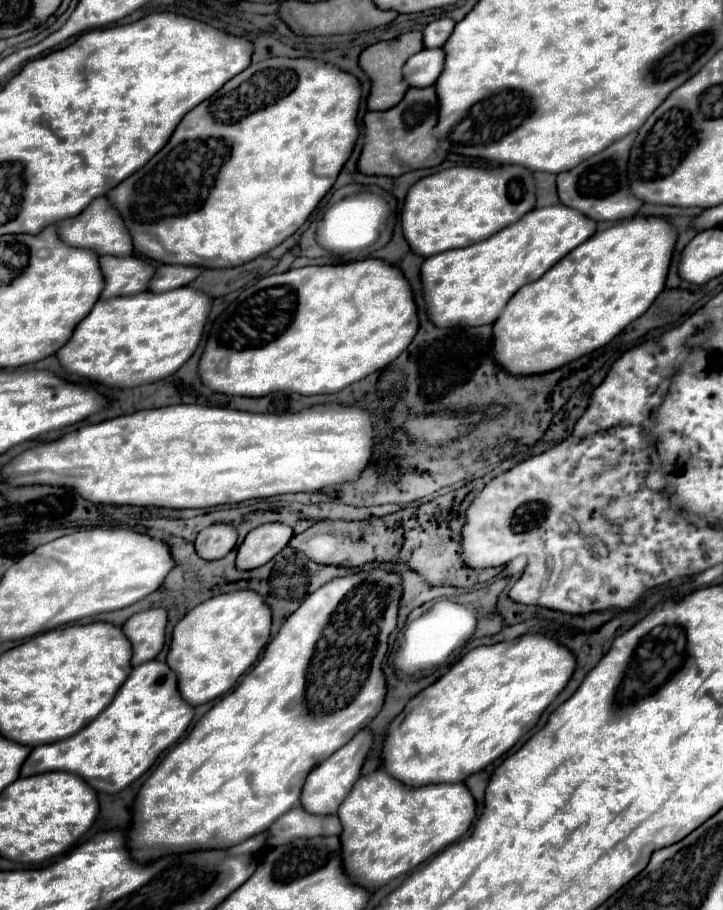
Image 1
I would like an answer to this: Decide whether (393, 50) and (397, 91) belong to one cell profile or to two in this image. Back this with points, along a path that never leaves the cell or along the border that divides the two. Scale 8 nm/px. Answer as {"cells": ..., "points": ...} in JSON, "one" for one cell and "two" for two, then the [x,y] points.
{"cells":"one","points":[[389,72]]}

